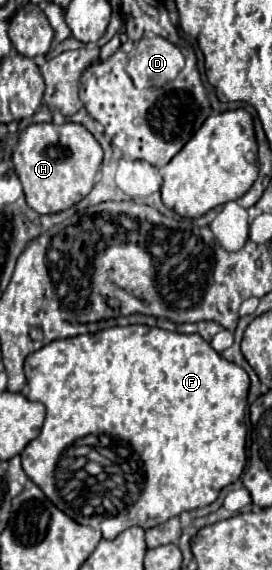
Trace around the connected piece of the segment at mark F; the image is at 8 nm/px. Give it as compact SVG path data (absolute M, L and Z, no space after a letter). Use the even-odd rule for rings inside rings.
M114 326L108 330L100 330L96 334L82 334L82 336L74 336L74 338L64 338L64 340L54 340L48 346L44 346L42 350L30 354L24 362L24 374L28 380L28 400L38 400L46 406L46 420L44 426L40 430L38 442L30 442L22 456L22 468L28 474L28 478L38 484L38 488L48 496L48 500L62 510L66 516L70 516L72 520L76 520L78 524L84 526L92 526L94 530L102 532L102 538L112 540L116 538L120 532L124 532L130 526L140 526L140 528L152 528L158 526L162 522L166 522L172 516L180 516L184 510L194 510L194 508L204 508L208 504L212 504L220 490L228 484L234 484L244 466L246 466L246 425L244 422L248 402L248 391L250 387L250 378L240 366L224 360L200 334L178 334L178 332L168 332L168 330L160 330L160 328L148 328L148 326ZM88 434L108 434L110 438L116 438L116 442L122 442L126 446L130 446L132 452L136 452L136 456L140 458L140 464L132 464L132 472L130 476L116 476L116 478L106 478L104 482L96 482L96 478L78 478L78 472L66 472L66 468L62 466L60 458L66 452L68 446L72 446L72 442L76 442L76 438L84 438Z

